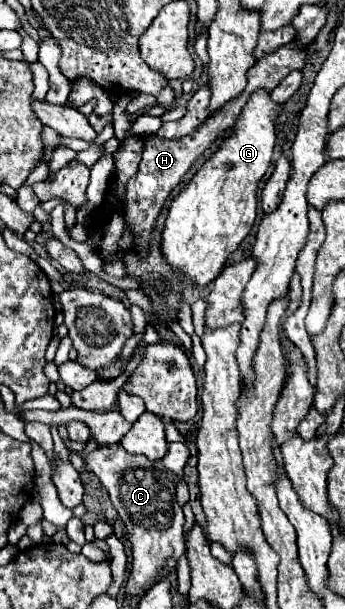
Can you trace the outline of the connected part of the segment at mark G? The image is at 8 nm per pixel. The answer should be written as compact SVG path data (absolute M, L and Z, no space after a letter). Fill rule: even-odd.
M257 91L251 95L247 105L243 107L231 137L227 137L221 147L201 165L201 169L195 173L195 177L187 183L187 187L173 199L169 207L169 217L163 229L163 257L185 273L185 277L195 287L209 285L225 267L227 257L241 245L241 241L249 235L255 215L257 215L257 187L263 175L267 173L273 157L273 147L277 141L275 125L281 115L283 105L275 103L269 95L269 91Z

